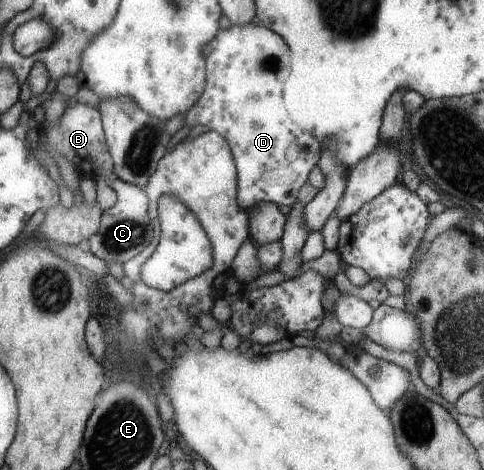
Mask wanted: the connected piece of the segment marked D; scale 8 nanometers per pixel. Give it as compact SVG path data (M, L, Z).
M260 24L230 26L218 30L209 41L210 53L205 58L205 86L201 96L185 113L184 125L206 125L223 137L231 151L237 171L237 204L248 211L256 202L272 202L291 207L297 191L307 181L309 171L319 158L319 141L299 128L285 111L281 91L289 72L289 47L273 31Z

